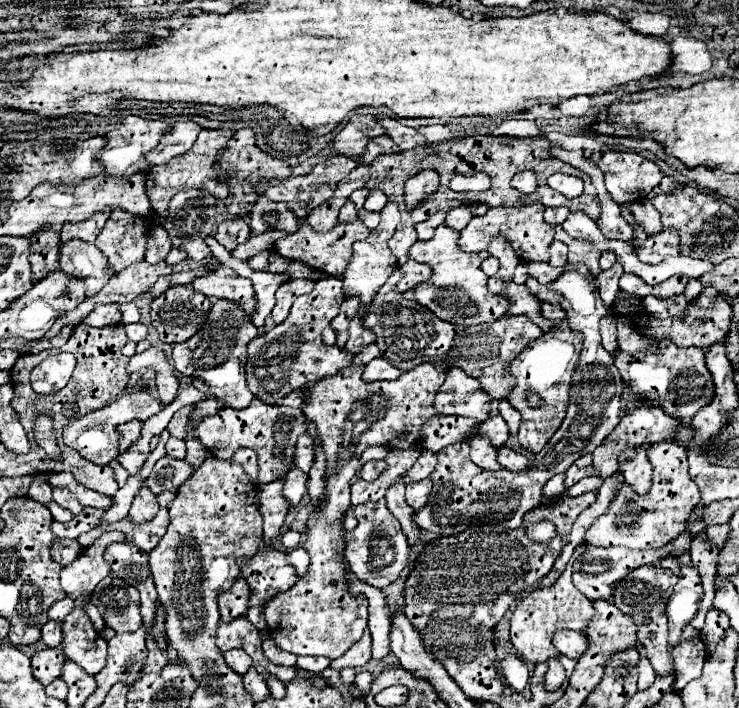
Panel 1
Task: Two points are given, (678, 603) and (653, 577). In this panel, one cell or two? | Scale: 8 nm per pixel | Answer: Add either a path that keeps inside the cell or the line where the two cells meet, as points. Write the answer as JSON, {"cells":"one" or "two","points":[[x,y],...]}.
{"cells":"two","points":[[671,652],[668,641],[666,605],[673,593],[675,584],[678,582],[677,574]]}

